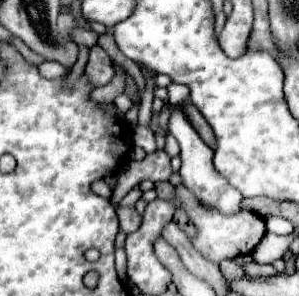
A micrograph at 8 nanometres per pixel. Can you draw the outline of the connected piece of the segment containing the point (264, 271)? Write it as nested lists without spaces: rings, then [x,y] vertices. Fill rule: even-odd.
[[[250,263],[244,267],[244,271],[252,277],[268,277],[268,275],[278,275],[278,271],[272,265],[260,265],[260,263]]]

